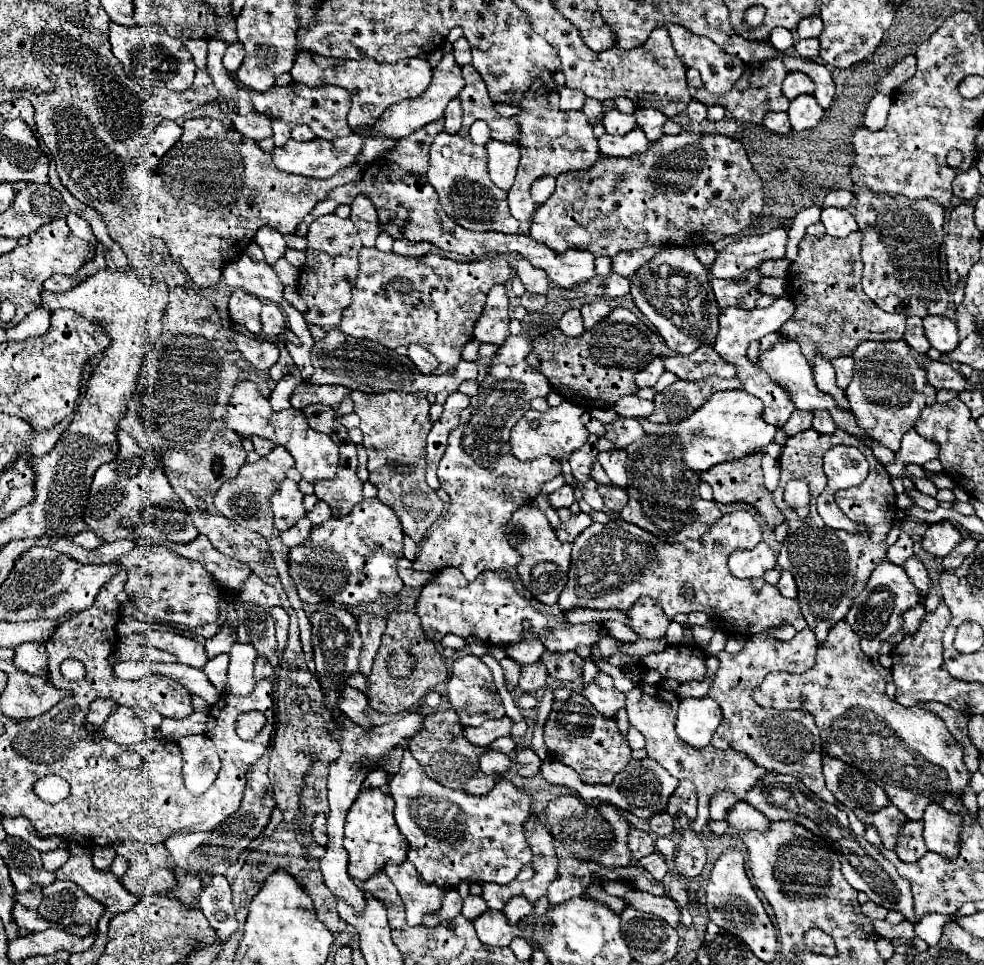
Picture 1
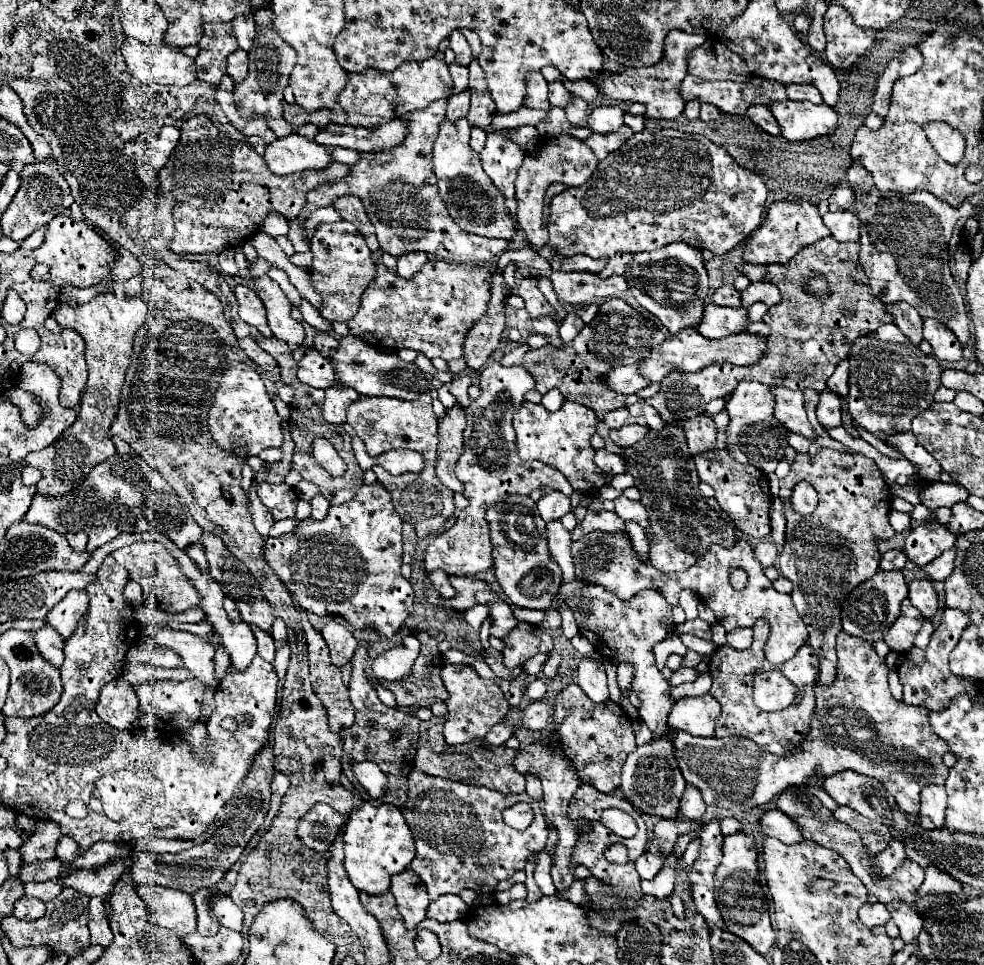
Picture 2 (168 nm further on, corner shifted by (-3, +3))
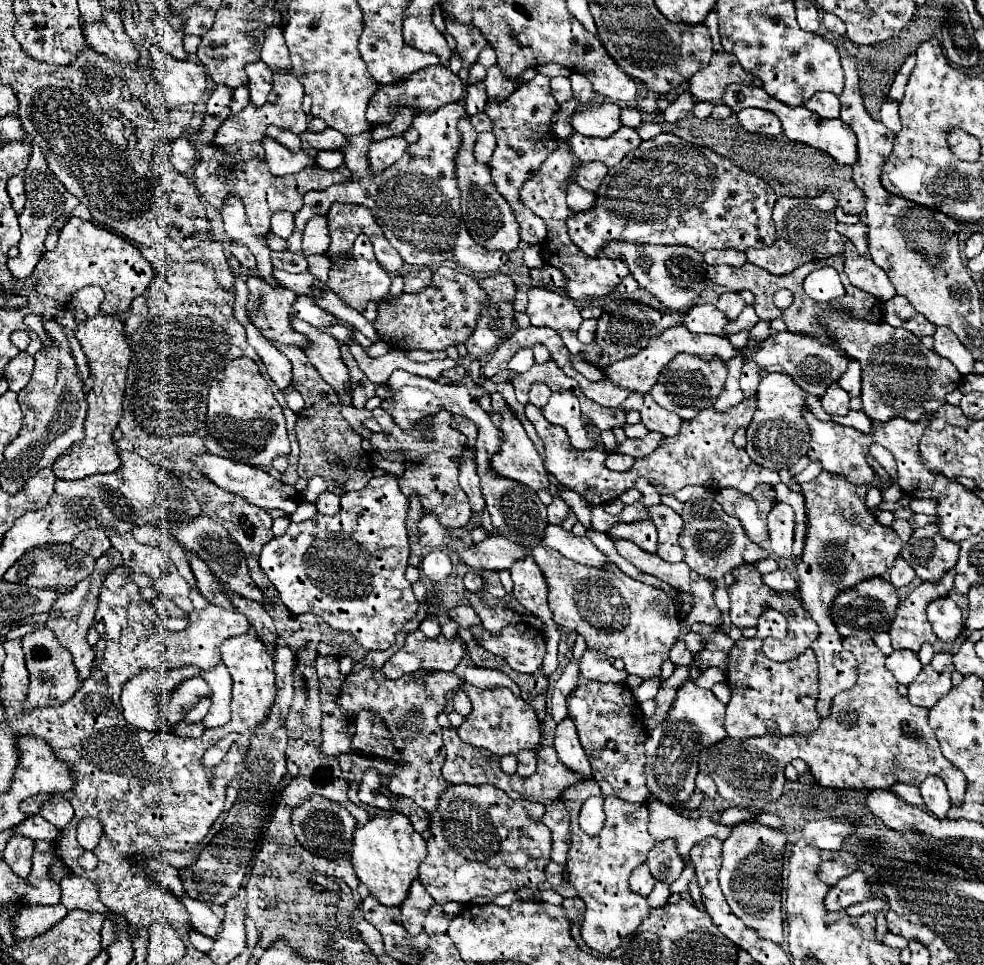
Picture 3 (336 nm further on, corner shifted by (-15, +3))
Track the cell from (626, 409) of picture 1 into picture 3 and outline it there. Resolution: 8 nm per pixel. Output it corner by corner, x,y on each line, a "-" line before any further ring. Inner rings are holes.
649,394
645,396
645,406
641,410
641,422
647,426
647,430
661,432
663,436
675,436
681,426
681,418
677,414
671,414
669,410
663,410

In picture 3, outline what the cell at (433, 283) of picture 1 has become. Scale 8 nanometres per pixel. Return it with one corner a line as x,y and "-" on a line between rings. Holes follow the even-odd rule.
439,266
433,274
431,286
423,292
401,294
397,298
379,302
373,326
379,338
397,350
447,350
449,346
467,342
487,302
487,292
471,274
457,268

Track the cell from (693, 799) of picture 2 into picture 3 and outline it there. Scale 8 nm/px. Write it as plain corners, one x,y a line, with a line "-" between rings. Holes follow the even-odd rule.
697,774
697,788
705,794
705,798
717,798
715,782
711,778
707,778
705,774

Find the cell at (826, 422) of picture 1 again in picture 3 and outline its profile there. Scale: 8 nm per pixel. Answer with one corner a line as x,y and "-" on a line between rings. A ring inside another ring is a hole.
831,384
825,392
825,396
821,398
821,404
823,404
825,412
831,414
831,416
847,416
849,394
839,384

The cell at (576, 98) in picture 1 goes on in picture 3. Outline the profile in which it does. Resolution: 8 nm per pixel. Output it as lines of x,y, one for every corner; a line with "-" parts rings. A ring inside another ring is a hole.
557,76
557,78
551,80
551,92
553,92
553,96
555,96
555,100
559,104
563,104
563,102
567,102
567,100
573,98
569,78
565,78
565,76

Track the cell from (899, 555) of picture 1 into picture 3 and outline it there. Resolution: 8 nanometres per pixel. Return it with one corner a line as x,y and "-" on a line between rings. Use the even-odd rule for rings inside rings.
897,558
895,566
891,568
891,584
897,588
907,586
911,580
915,578
915,570
909,566
909,562
905,558

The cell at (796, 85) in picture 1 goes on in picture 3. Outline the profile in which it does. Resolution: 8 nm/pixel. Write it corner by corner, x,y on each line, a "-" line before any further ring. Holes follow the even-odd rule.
827,92
813,94
809,100
803,102
803,106
813,110
815,114
821,114
823,118
839,118
839,98

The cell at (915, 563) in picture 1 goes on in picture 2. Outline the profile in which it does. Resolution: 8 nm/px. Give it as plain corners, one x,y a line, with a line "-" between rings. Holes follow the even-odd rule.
927,578
913,580
909,586
909,600
927,620
937,620
941,608
939,608
937,592
935,592
931,580
927,580

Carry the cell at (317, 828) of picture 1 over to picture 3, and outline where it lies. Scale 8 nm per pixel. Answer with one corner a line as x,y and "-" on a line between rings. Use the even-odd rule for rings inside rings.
311,796
309,802
297,806
293,810
293,830
297,840
311,850
313,854
319,854
323,858
343,858
351,852
353,846
353,830
357,822
355,818
337,802
331,802
323,796

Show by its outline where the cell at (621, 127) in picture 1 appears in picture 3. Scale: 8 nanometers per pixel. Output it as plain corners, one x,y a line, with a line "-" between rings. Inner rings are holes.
605,102
601,106
591,106
591,108
577,108
577,112
571,118
571,124
575,132
583,136
597,136
597,138
607,138
613,132
621,128
621,106

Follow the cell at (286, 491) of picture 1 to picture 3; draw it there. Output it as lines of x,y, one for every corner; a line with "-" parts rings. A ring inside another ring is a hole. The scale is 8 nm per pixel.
197,456
195,458
195,466
211,480
215,482
217,486
233,492
233,494
239,494
243,498
247,498
251,504
259,506
259,508
265,508
265,510
271,510
271,508
279,508
283,510
285,514
293,514
301,502
301,496
299,492
293,488
293,486
287,486
283,484
281,480
275,480
269,472
265,472
263,468
257,468
257,466
249,466
249,464
243,464
243,462
233,462
229,458
219,458
219,456

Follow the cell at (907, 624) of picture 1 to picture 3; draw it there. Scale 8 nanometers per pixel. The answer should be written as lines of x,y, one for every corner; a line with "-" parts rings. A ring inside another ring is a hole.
955,568
947,570
939,582
923,582
901,602
895,622
891,624
889,630
895,650
909,648
913,652
919,652
921,644
925,642
933,644
937,640
927,620
927,604
935,598
947,596
949,590
953,588
953,580
955,580

